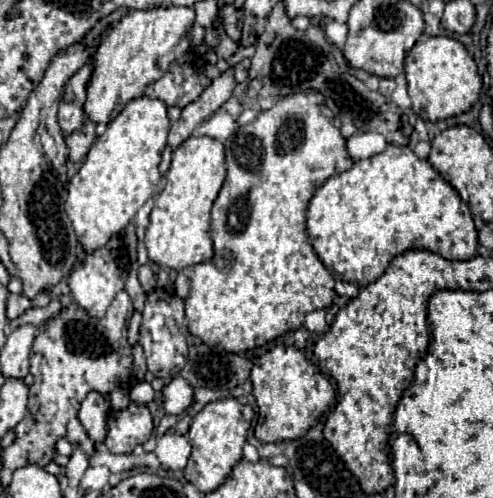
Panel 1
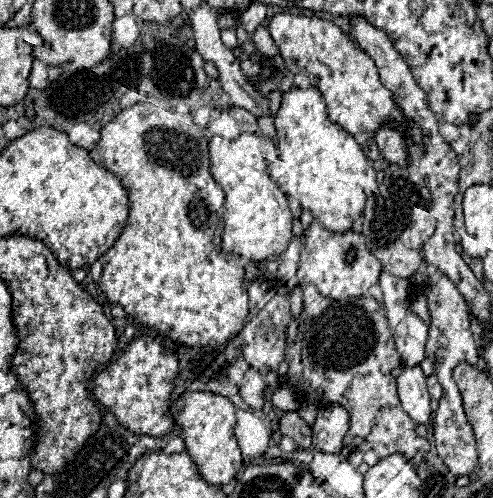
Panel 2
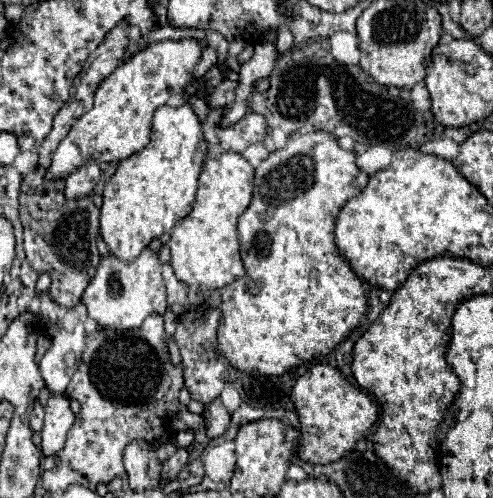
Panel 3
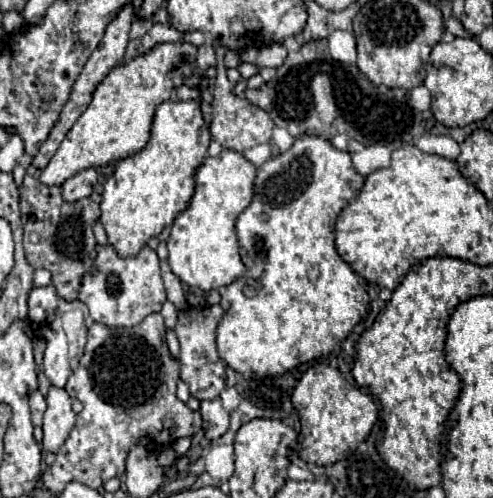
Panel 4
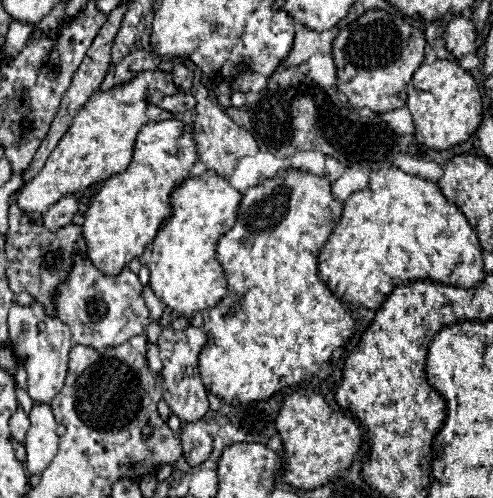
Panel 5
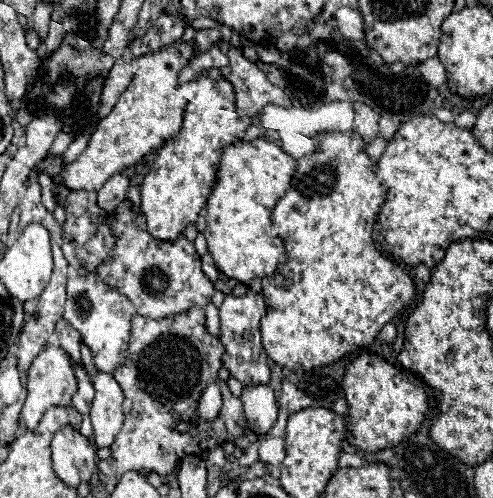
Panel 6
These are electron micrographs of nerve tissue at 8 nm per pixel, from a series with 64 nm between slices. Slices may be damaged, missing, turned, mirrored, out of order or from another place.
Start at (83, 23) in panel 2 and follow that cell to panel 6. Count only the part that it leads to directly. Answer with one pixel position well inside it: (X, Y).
(403, 6)

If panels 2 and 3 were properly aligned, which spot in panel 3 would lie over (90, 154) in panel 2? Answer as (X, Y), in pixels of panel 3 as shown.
(371, 178)

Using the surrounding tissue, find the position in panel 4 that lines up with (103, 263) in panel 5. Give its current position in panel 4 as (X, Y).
(120, 239)

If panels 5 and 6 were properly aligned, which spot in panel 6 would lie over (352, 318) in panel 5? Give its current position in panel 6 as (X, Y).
(411, 278)

